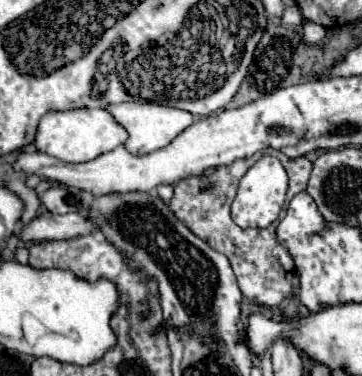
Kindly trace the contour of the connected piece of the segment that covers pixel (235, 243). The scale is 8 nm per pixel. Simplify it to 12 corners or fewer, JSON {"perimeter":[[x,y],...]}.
{"perimeter":[[256,160],[174,186],[170,208],[230,260],[246,298],[278,306],[294,262],[268,228],[236,226],[230,204]]}

